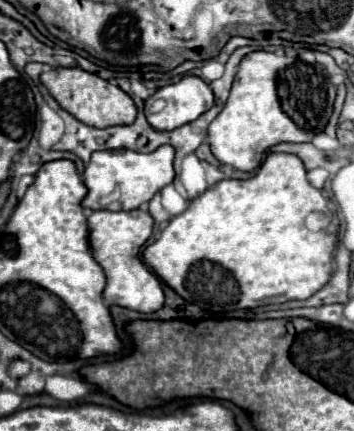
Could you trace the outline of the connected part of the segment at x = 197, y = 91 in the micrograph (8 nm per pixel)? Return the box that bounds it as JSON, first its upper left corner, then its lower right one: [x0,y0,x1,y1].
[145,75,215,131]

